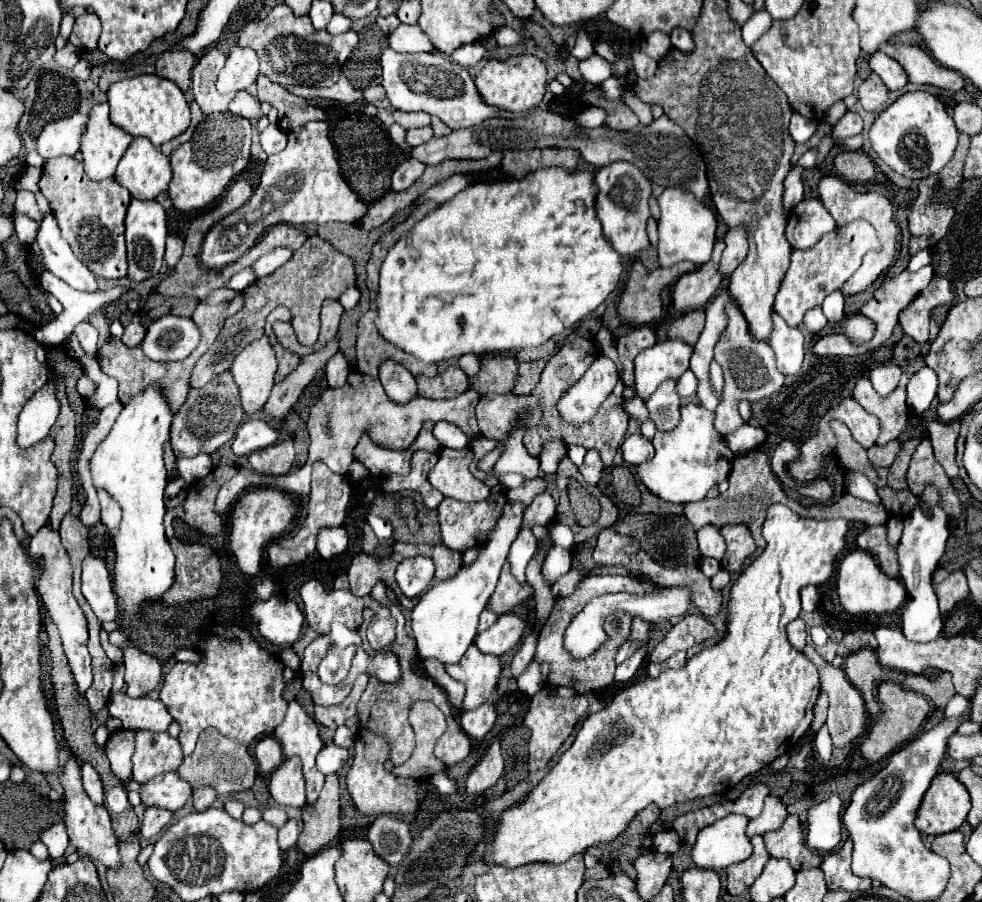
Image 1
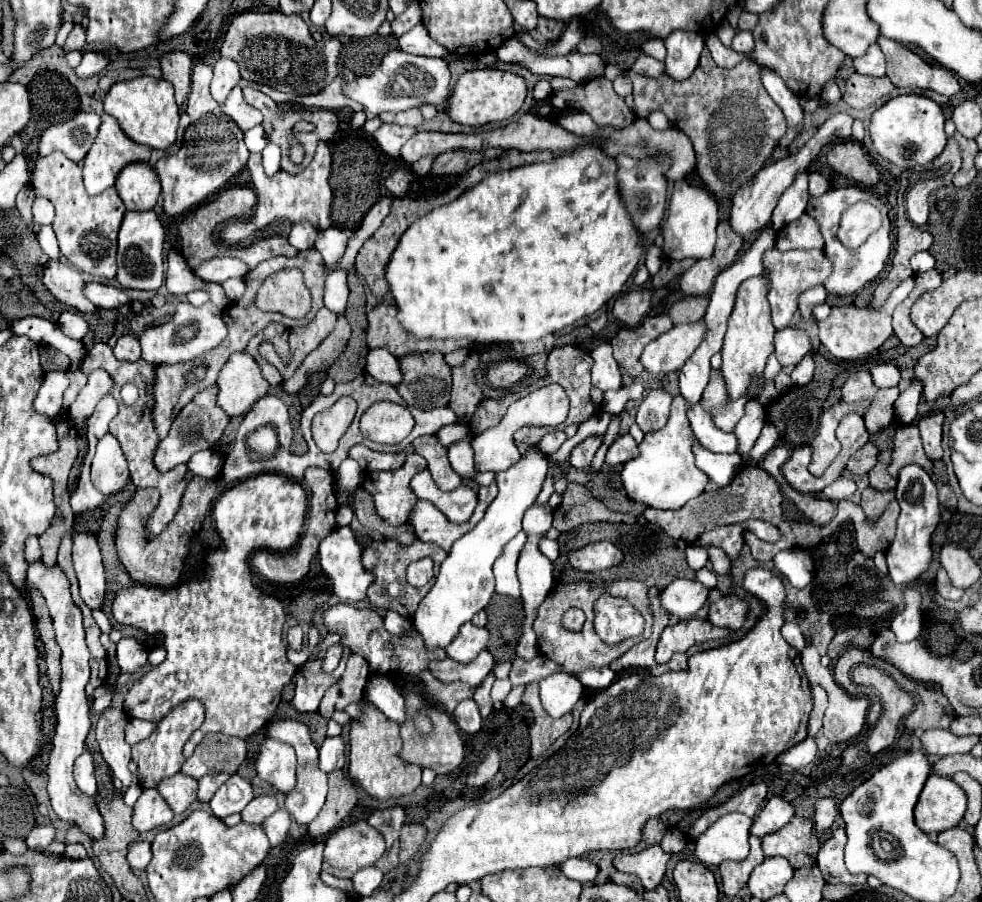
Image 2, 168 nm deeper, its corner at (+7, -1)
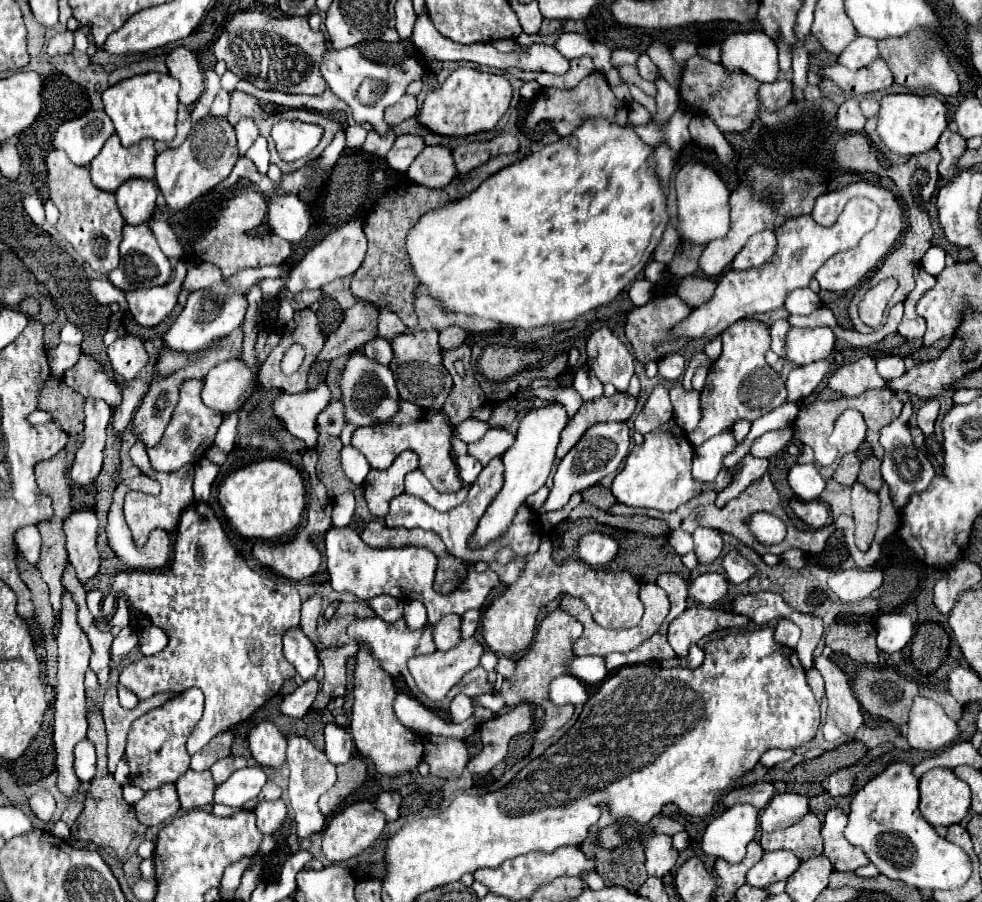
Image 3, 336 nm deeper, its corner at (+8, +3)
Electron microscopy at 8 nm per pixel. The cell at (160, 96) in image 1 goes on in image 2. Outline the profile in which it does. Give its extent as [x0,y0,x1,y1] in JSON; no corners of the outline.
[103,77,179,149]

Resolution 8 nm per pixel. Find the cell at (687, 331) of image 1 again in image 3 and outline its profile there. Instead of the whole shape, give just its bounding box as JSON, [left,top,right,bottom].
[678,275,716,309]

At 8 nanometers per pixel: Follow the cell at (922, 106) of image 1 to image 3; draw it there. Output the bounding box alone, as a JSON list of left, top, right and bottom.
[878,93,948,155]

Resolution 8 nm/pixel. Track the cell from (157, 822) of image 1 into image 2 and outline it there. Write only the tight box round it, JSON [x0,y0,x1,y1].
[133,789,173,833]

